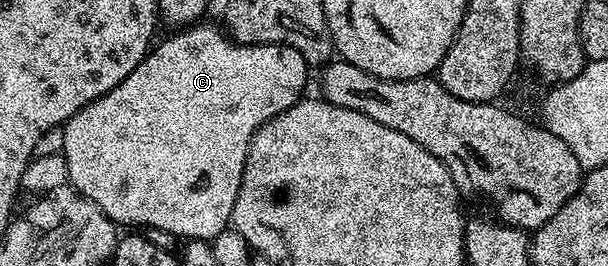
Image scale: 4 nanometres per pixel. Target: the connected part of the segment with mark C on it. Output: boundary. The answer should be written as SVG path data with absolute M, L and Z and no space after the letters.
M197 22L191 26L181 27L173 36L168 36L164 41L157 43L149 51L137 68L130 70L114 90L110 90L102 98L87 104L78 110L64 129L64 149L62 155L68 167L68 181L75 191L84 196L94 206L98 206L108 215L108 219L117 226L133 224L133 229L140 230L170 230L177 238L185 241L206 240L215 241L215 236L220 236L232 222L234 202L238 202L238 190L242 186L242 174L246 166L246 154L250 150L250 142L254 134L272 117L282 114L290 106L294 106L305 95L304 87L308 84L310 65L302 58L298 50L285 44L242 44L233 40L223 27L215 28L212 24Z

